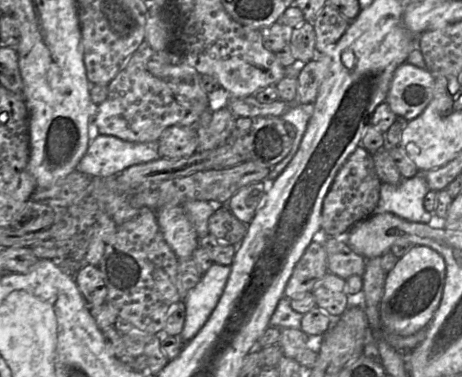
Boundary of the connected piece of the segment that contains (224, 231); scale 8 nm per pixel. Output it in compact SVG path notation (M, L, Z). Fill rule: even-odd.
M227 206L218 207L208 221L210 235L235 246L244 239L247 227L248 225L237 219Z

